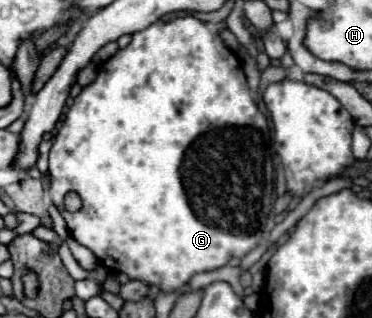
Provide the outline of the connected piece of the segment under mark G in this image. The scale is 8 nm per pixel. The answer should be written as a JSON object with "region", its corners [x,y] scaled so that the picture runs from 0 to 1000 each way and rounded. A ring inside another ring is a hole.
{"region":[[[519,50],[470,57],[460,69],[417,69],[379,101],[358,107],[358,126],[341,151],[320,157],[304,182],[293,182],[261,245],[223,277],[223,289],[202,308],[196,333],[175,358],[175,377],[148,428],[142,465],[132,478],[132,610],[142,642],[169,673],[191,742],[261,799],[266,824],[293,849],[336,855],[352,881],[379,881],[401,899],[427,899],[444,918],[465,918],[508,887],[508,874],[530,855],[583,849],[616,824],[616,811],[653,811],[675,792],[707,742],[707,717],[728,660],[728,604],[734,604],[734,516],[723,484],[723,396],[718,371],[685,333],[669,302],[669,270],[637,176],[599,138],[578,94],[562,94],[556,75]],[[180,604],[207,604],[223,629],[223,654],[212,667],[180,667],[169,654],[169,616]]]}

